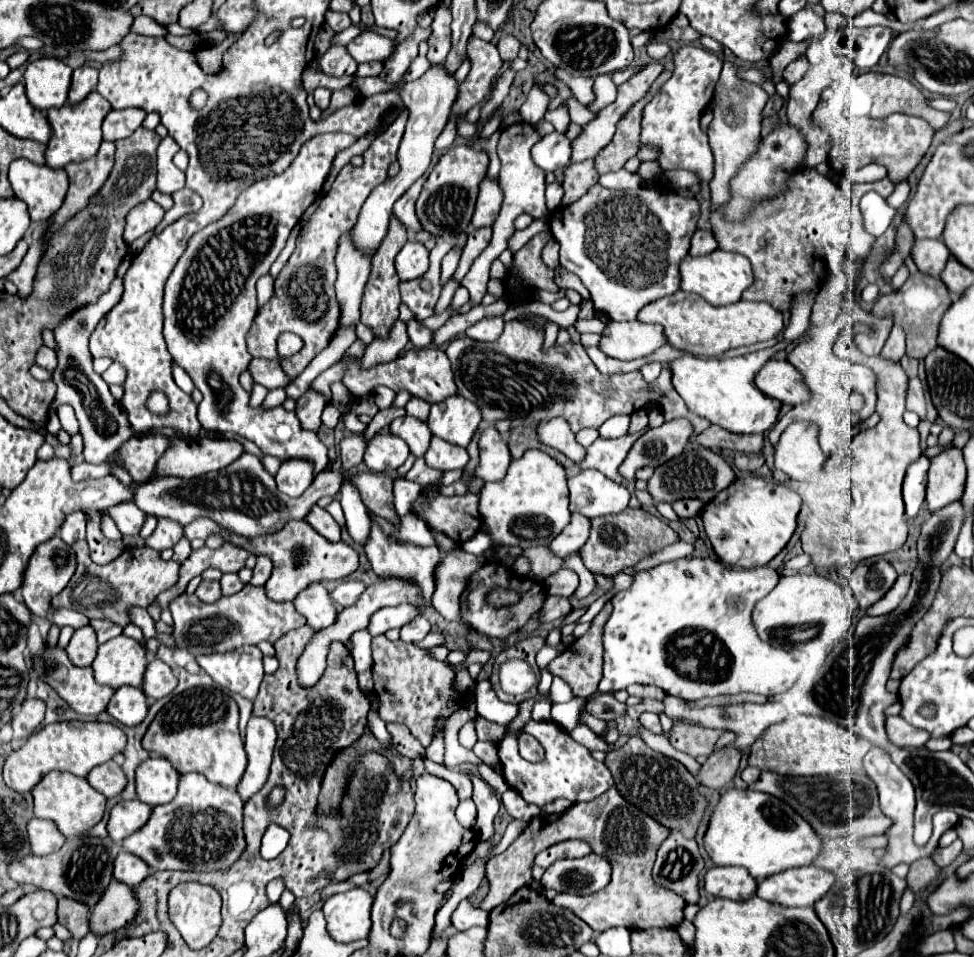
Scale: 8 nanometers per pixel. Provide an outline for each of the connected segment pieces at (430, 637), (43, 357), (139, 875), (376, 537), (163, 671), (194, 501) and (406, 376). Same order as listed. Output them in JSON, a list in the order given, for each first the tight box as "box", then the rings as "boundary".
[{"box":[414,632,445,648],"boundary":[[[429,632],[427,636],[420,642],[414,643],[415,646],[421,646],[421,648],[431,648],[435,646],[443,645],[445,641],[444,634],[442,632]]]},{"box":[35,346,57,372],"boundary":[[[41,346],[39,352],[37,352],[37,360],[35,360],[39,366],[47,368],[49,372],[53,372],[53,368],[57,366],[57,358],[55,358],[55,352],[49,348],[49,346]]]},{"box":[113,852,151,886],"boundary":[[[121,852],[115,860],[115,870],[113,870],[113,876],[123,882],[123,884],[129,884],[129,886],[137,886],[139,882],[143,882],[147,876],[149,876],[151,868],[145,864],[145,860],[133,856],[131,852]]]},{"box":[365,524,441,602],"boundary":[[[375,524],[369,536],[369,542],[365,544],[365,554],[375,570],[377,576],[381,578],[403,578],[409,580],[419,588],[419,596],[429,602],[433,592],[435,592],[435,570],[441,564],[441,552],[437,548],[419,548],[413,544],[393,544],[387,534],[383,534]]]},{"box":[143,658,177,700],"boundary":[[[153,658],[147,666],[145,678],[143,678],[143,692],[147,698],[151,700],[159,700],[165,698],[167,694],[171,694],[177,686],[177,676],[173,674],[173,670],[159,658]]]},{"box":[113,454,341,538],"boundary":[[[243,454],[235,468],[223,468],[215,472],[207,472],[199,478],[161,478],[159,482],[135,482],[121,464],[113,464],[113,476],[121,480],[127,488],[133,488],[133,502],[145,512],[159,518],[177,520],[179,524],[189,524],[197,520],[197,516],[209,516],[211,520],[217,520],[221,528],[229,532],[237,532],[241,536],[253,538],[263,534],[273,534],[279,528],[283,528],[289,520],[303,520],[311,506],[323,498],[323,496],[335,496],[341,488],[341,472],[319,472],[311,484],[311,488],[305,490],[303,496],[291,498],[277,490],[275,480],[259,472],[263,468],[261,460],[255,454]]]},{"box":[343,348,457,404],"boundary":[[[439,348],[407,350],[405,356],[401,356],[401,360],[393,360],[393,362],[375,366],[375,368],[371,368],[371,370],[361,370],[361,368],[359,368],[359,362],[353,360],[351,366],[349,366],[349,370],[347,370],[347,374],[345,374],[343,384],[349,388],[349,392],[351,392],[355,398],[373,392],[373,388],[379,386],[379,384],[389,386],[389,388],[395,390],[395,392],[407,390],[407,392],[411,392],[413,396],[419,396],[421,400],[425,400],[425,402],[429,402],[429,404],[441,402],[441,400],[445,400],[447,396],[457,394],[457,386],[455,386],[455,380],[453,380],[453,370],[451,370],[449,358],[447,358],[447,354],[445,354],[443,350],[439,350]]]}]

